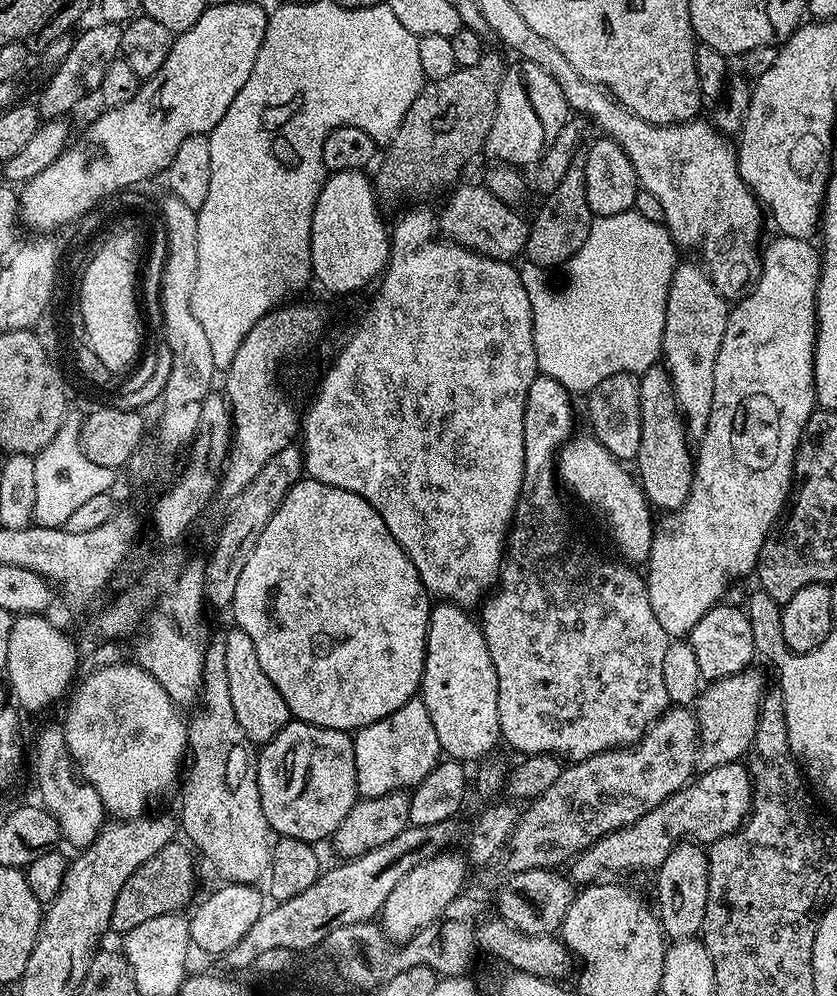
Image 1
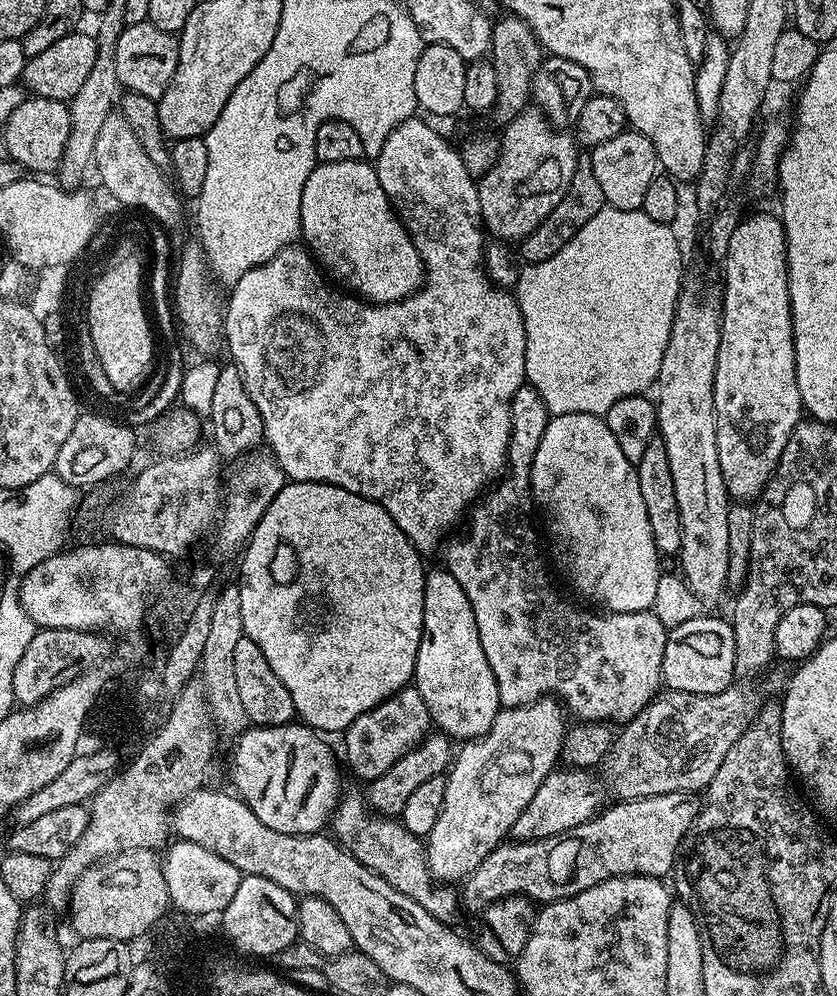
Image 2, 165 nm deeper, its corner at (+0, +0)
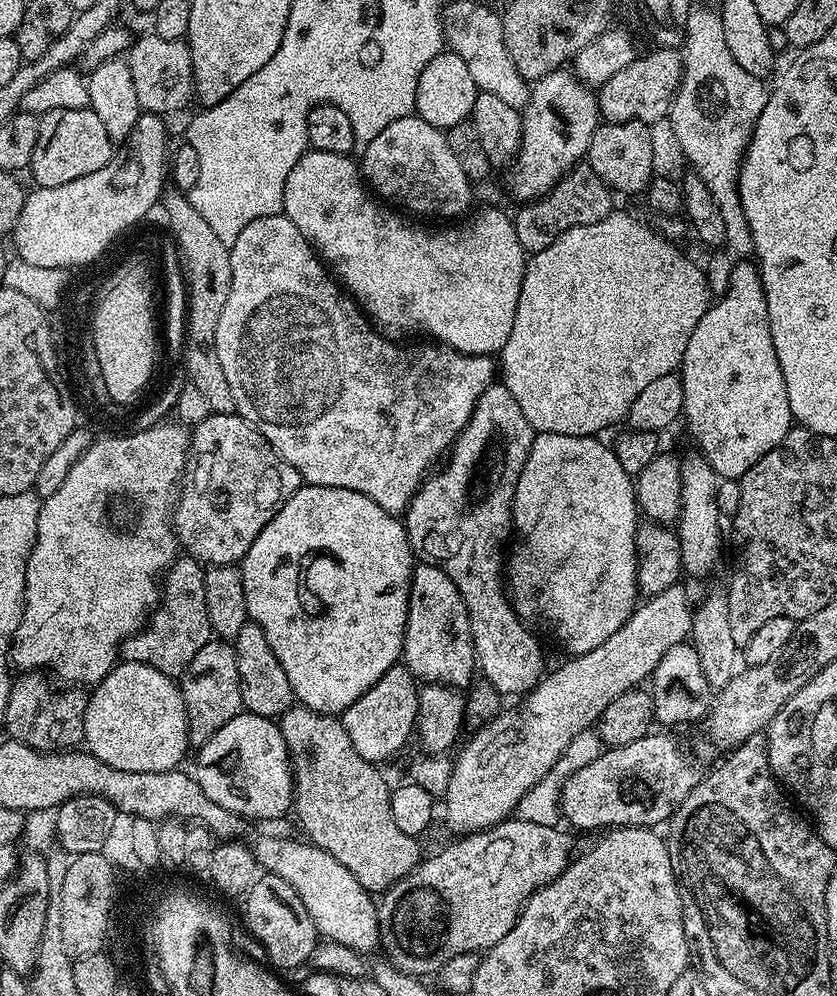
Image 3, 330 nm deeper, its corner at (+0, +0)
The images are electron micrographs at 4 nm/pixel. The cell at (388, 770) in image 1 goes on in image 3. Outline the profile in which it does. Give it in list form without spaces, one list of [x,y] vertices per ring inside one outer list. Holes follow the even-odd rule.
[[[398,662],[362,698],[353,702],[342,713],[344,729],[350,734],[350,742],[362,758],[366,758],[372,764],[383,765],[383,760],[391,758],[395,752],[404,748],[408,739],[413,739],[416,727],[416,715],[418,714],[418,681],[412,671]]]

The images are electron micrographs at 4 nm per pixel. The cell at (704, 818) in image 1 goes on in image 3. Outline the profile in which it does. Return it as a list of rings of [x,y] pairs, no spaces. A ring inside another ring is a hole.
[[[515,818],[495,824],[492,828],[486,828],[482,832],[461,835],[456,838],[453,844],[445,846],[441,852],[436,852],[432,857],[421,859],[416,865],[416,869],[408,876],[403,876],[395,884],[389,886],[387,892],[383,893],[378,900],[378,911],[380,913],[380,948],[388,955],[388,960],[400,972],[409,972],[407,975],[412,978],[424,978],[424,975],[435,974],[440,971],[450,958],[457,957],[458,954],[470,954],[471,952],[483,953],[485,950],[494,947],[514,926],[514,922],[520,916],[524,908],[524,903],[532,897],[542,886],[554,882],[562,870],[566,870],[569,860],[573,859],[572,840],[563,832],[563,827],[538,826],[534,822],[522,822]]]

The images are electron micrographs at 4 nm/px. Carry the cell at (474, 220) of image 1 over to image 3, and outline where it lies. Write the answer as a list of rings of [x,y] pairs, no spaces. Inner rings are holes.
[[[557,70],[546,74],[541,80],[531,81],[528,102],[522,109],[524,125],[520,148],[503,173],[504,184],[508,187],[509,194],[514,199],[520,200],[516,202],[537,200],[539,196],[544,196],[564,177],[565,172],[572,171],[587,157],[590,138],[598,127],[599,115],[600,107],[596,101],[596,92],[589,85],[576,79],[571,71]]]

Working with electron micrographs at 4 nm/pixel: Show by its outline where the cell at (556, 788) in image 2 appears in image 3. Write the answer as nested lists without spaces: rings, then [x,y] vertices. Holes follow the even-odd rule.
[[[649,734],[638,738],[638,742],[608,748],[601,751],[600,756],[594,758],[594,762],[590,762],[590,766],[582,766],[582,770],[578,770],[560,787],[561,817],[565,821],[569,820],[576,828],[600,828],[596,830],[660,826],[656,824],[663,825],[671,821],[676,808],[700,781],[702,769],[696,765],[695,758],[674,737],[656,735]]]

